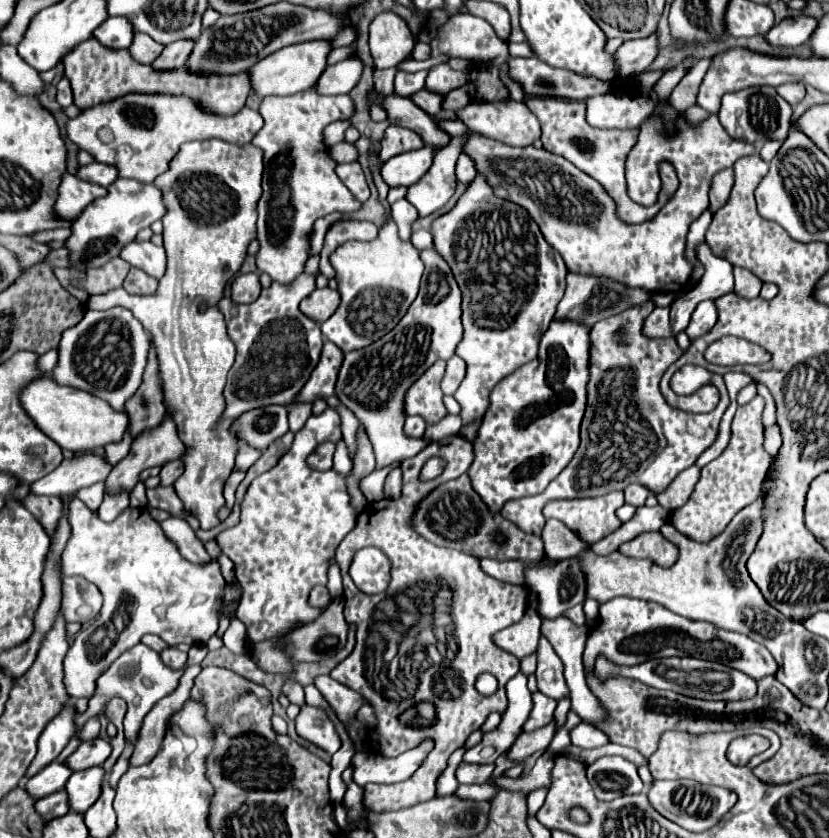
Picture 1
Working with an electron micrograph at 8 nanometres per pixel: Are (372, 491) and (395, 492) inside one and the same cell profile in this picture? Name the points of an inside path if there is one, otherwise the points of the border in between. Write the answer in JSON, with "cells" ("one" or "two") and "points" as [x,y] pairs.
{"cells":"two","points":[[385,498],[384,485],[387,474],[389,474],[389,472],[391,472],[393,468],[400,468]]}

